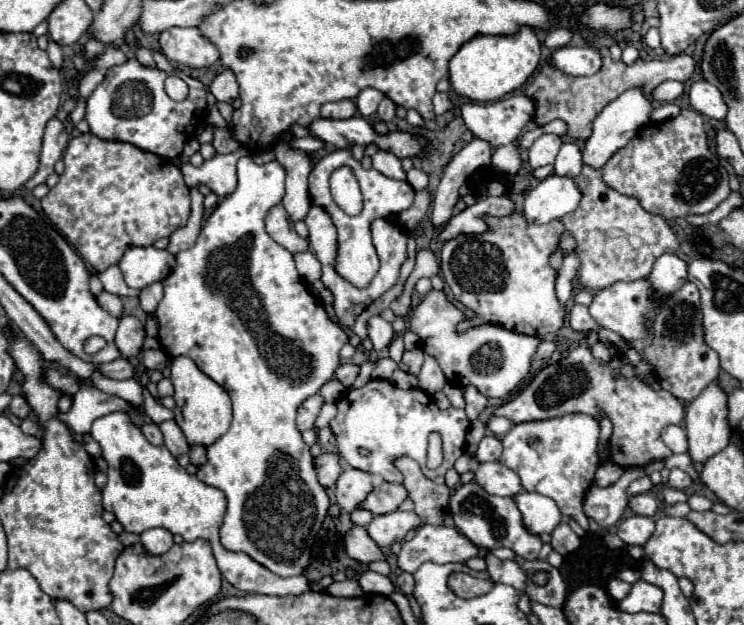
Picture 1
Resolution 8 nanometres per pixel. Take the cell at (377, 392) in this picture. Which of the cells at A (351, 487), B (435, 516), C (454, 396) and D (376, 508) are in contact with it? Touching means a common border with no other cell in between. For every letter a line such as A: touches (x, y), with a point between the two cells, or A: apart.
A: touches (360, 470)
B: touches (414, 460)
C: touches (456, 407)
D: touches (388, 481)

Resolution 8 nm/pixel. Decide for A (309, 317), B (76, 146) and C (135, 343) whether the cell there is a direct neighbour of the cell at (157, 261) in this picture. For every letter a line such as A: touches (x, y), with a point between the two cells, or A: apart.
A: touches (172, 269)
B: touches (131, 247)
C: apart

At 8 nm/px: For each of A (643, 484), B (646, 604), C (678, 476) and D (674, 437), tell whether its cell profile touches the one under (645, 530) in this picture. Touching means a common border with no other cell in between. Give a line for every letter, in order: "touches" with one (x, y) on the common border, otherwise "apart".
A: apart
B: apart
C: apart
D: apart

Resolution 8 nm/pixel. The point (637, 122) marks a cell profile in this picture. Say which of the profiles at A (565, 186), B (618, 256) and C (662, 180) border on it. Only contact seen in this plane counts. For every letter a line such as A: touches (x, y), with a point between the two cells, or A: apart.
A: apart
B: touches (592, 167)
C: touches (624, 145)

